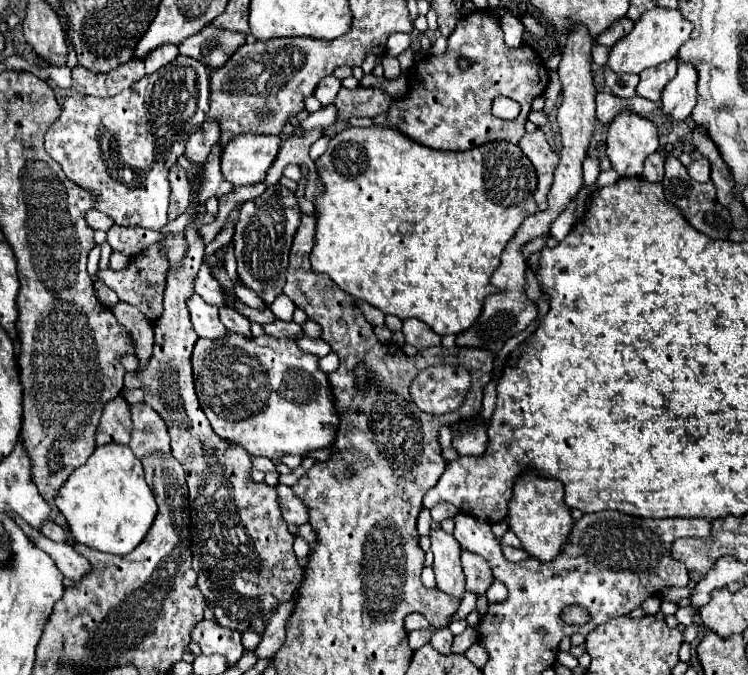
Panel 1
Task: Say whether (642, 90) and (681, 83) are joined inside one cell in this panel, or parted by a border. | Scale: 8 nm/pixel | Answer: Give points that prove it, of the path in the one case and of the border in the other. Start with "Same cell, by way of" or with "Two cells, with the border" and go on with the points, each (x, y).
Two cells, with the border (659, 102), (666, 84), (676, 76), (679, 65)

